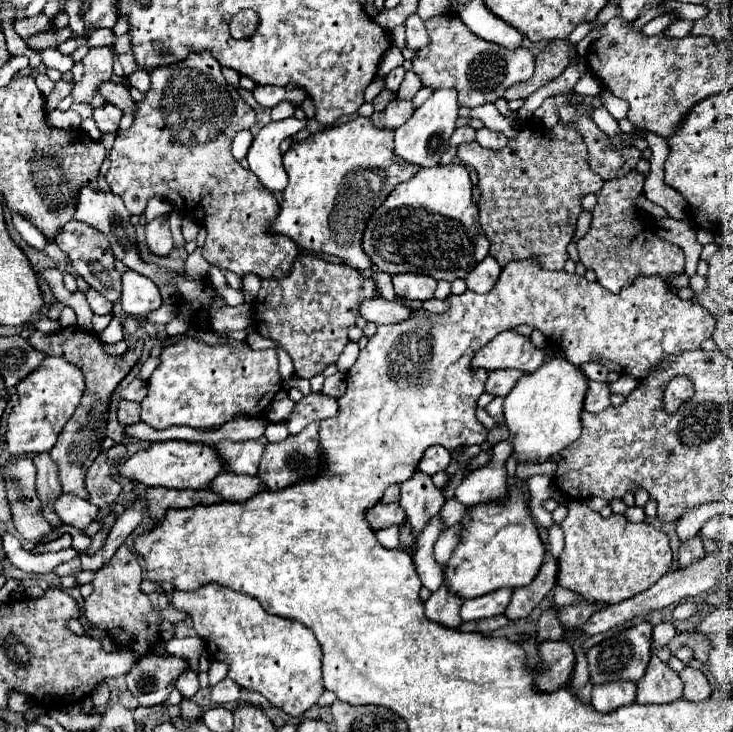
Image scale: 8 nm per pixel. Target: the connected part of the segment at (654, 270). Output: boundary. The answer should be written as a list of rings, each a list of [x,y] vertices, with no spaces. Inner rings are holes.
[[[636,170],[628,172],[624,178],[604,182],[604,188],[596,194],[598,204],[592,210],[592,226],[588,234],[582,240],[578,240],[580,262],[586,268],[592,268],[598,276],[598,282],[608,290],[620,290],[622,286],[630,284],[638,274],[644,276],[660,274],[668,284],[670,274],[684,272],[682,248],[680,254],[674,254],[674,262],[672,262],[672,252],[670,252],[672,248],[668,246],[676,246],[676,244],[658,238],[650,218],[644,218],[644,214],[640,214],[640,210],[636,208],[636,198],[642,194],[642,186],[644,186],[644,176]]]

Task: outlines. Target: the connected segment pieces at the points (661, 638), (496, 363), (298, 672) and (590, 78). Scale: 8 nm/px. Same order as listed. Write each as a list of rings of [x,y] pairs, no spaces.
[[[660,622],[660,624],[656,624],[654,626],[654,642],[658,642],[658,646],[664,646],[664,644],[668,644],[674,636],[678,634],[678,630],[676,630],[676,626],[674,626],[674,622]]]
[[[506,330],[478,350],[472,360],[472,366],[484,368],[488,372],[504,368],[532,372],[544,362],[546,352],[546,348],[536,348],[530,336],[522,336],[516,330]]]
[[[216,582],[192,592],[174,590],[174,608],[192,618],[210,660],[226,662],[228,676],[238,686],[260,692],[290,716],[302,716],[322,696],[322,650],[314,634],[300,622],[266,614],[254,598]]]
[[[588,72],[584,78],[578,80],[578,84],[576,84],[573,91],[585,96],[596,96],[600,94],[601,90],[602,84],[600,84],[600,80],[594,74]]]

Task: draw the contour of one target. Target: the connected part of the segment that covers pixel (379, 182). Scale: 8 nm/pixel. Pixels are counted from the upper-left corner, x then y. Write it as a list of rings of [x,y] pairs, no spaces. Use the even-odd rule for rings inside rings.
[[[358,116],[356,120],[350,120],[342,126],[328,126],[316,134],[310,134],[302,142],[294,142],[290,150],[284,154],[284,168],[288,172],[288,186],[284,190],[284,202],[280,206],[280,214],[276,222],[272,224],[272,232],[290,236],[298,246],[310,248],[314,252],[324,252],[332,256],[340,256],[348,266],[356,270],[366,270],[372,266],[364,250],[360,250],[360,234],[364,232],[366,218],[376,210],[388,194],[404,180],[410,178],[410,162],[400,160],[394,156],[394,132],[386,128],[376,128],[370,118]],[[342,198],[348,198],[344,202],[348,204],[348,210],[340,208]]]

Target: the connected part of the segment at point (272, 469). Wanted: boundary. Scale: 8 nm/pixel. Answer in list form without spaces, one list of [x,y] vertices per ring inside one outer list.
[[[312,422],[296,436],[288,436],[286,440],[276,442],[276,444],[266,444],[266,450],[264,450],[262,460],[260,460],[258,476],[268,486],[268,490],[278,492],[278,490],[294,486],[298,482],[312,480],[312,478],[316,478],[316,474],[320,474],[324,458],[322,458],[320,440],[318,440],[318,428],[320,428],[318,422]]]

